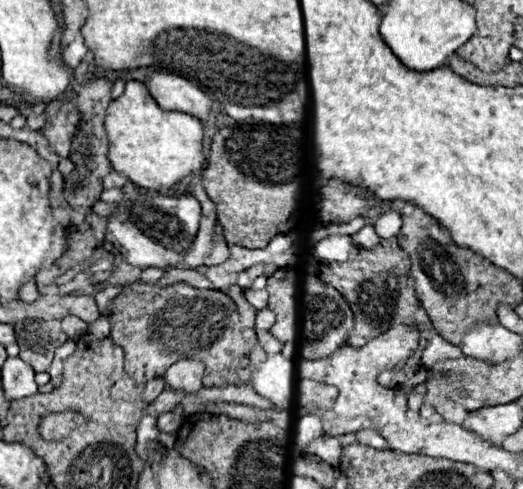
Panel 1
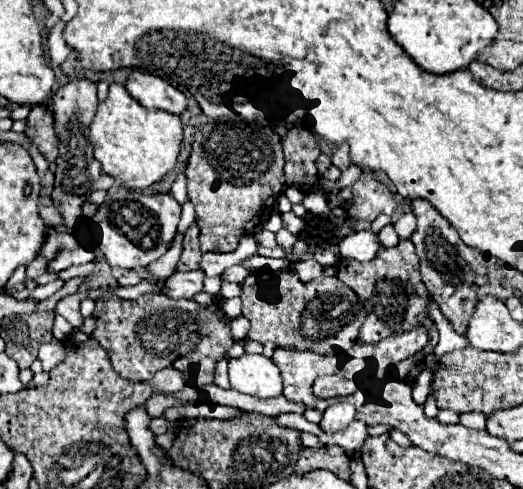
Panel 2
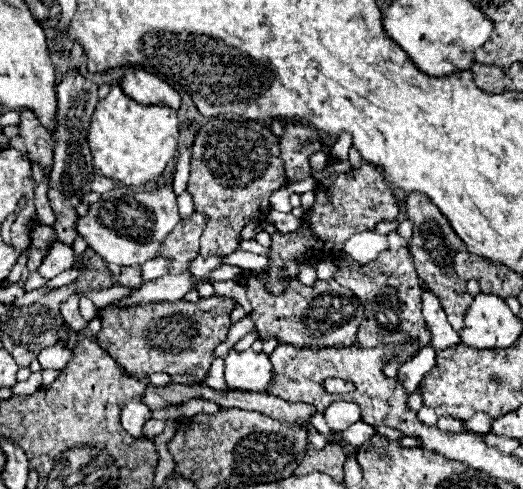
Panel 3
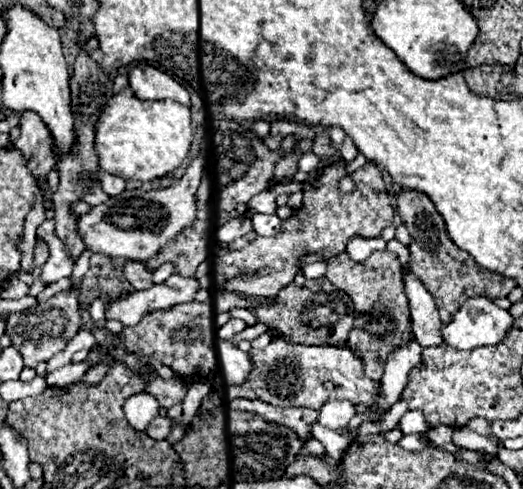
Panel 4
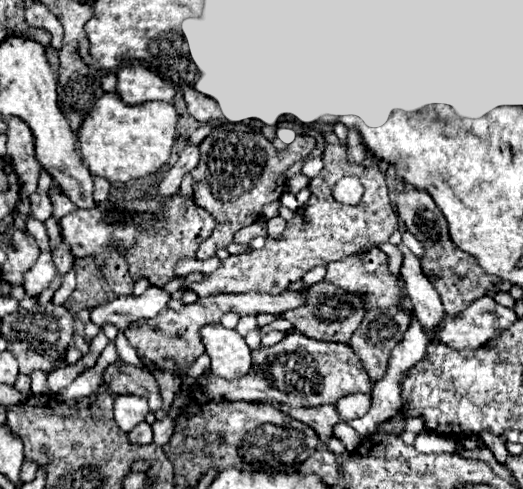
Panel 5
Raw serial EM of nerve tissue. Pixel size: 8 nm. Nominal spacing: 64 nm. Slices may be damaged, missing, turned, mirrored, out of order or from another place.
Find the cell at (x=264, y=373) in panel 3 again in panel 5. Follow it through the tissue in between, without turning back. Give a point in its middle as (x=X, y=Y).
(x=232, y=360)

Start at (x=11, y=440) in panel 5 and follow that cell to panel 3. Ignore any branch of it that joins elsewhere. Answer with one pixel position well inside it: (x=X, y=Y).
(x=17, y=463)

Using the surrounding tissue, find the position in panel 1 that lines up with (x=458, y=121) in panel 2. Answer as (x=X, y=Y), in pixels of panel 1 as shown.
(x=442, y=117)

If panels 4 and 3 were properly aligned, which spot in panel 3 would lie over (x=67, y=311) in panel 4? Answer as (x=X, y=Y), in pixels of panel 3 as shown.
(x=57, y=312)

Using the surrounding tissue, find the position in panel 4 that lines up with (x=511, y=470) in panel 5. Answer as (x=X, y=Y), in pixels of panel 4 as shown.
(x=505, y=466)

